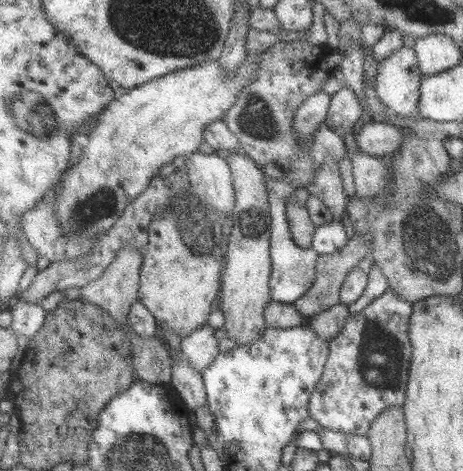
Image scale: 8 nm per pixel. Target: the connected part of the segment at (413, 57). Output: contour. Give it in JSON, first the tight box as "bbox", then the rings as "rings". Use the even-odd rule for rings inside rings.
{"bbox":[376,46,422,117],"rings":[[[414,46],[389,54],[379,65],[376,91],[380,101],[393,112],[409,117],[419,112],[422,70]]]}

